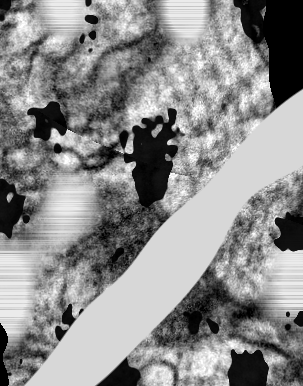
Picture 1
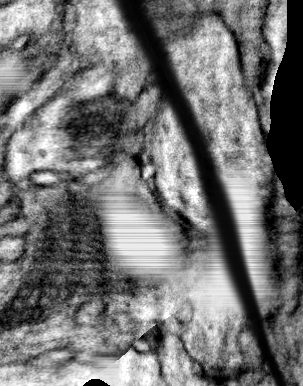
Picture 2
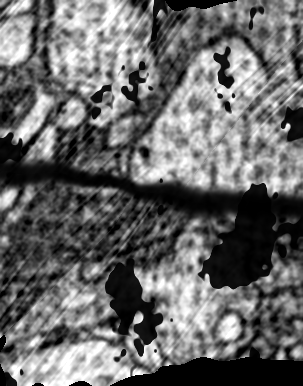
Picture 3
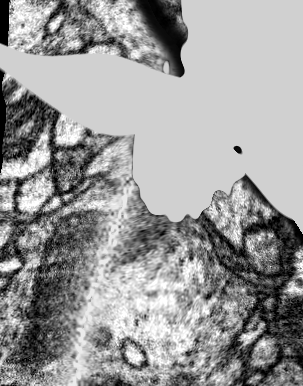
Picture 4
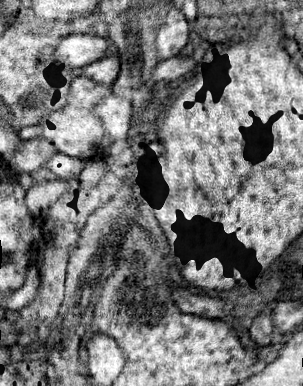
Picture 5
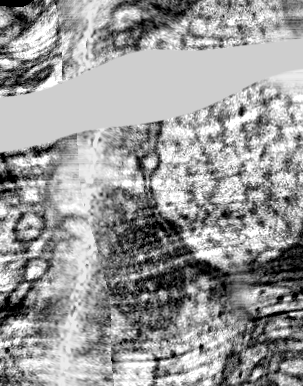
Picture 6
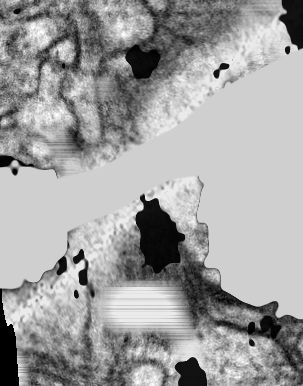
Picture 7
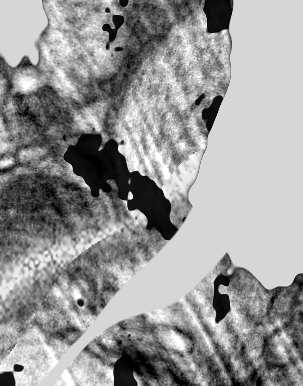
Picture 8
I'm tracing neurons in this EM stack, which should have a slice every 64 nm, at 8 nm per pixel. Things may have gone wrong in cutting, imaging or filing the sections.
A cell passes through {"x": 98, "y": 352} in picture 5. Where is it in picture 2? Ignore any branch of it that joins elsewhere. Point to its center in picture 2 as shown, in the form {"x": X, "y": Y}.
{"x": 177, "y": 367}

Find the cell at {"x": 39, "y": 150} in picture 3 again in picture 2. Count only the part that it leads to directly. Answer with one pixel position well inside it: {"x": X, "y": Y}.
{"x": 36, "y": 146}

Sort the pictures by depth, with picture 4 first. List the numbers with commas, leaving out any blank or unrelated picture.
4, 8, 2, 3, 6, 1, 7, 5

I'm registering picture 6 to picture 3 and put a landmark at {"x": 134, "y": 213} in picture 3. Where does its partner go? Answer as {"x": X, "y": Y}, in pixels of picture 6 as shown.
{"x": 127, "y": 260}

